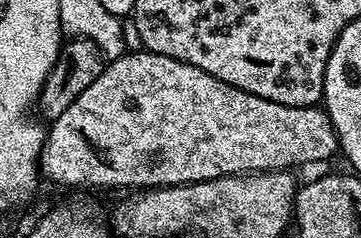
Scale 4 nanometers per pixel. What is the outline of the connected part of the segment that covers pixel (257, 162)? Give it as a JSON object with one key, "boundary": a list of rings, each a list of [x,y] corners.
{"boundary":[[[127,51],[123,56],[104,64],[101,75],[61,111],[61,115],[50,122],[43,139],[43,151],[39,155],[41,173],[44,178],[56,181],[59,185],[100,185],[103,189],[131,189],[127,191],[146,191],[168,185],[189,185],[192,181],[208,181],[218,177],[229,177],[237,173],[267,173],[271,169],[280,171],[294,170],[294,165],[307,165],[310,161],[327,161],[334,153],[340,152],[339,137],[335,134],[333,123],[326,109],[310,105],[309,107],[289,107],[261,99],[249,91],[241,91],[229,83],[221,83],[213,75],[181,63],[172,57],[157,55],[146,51]]]}

